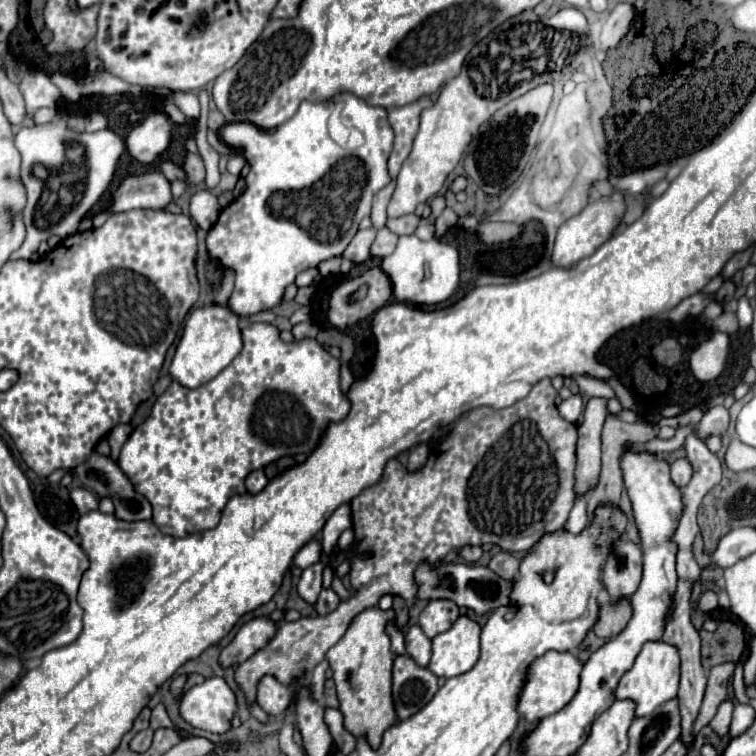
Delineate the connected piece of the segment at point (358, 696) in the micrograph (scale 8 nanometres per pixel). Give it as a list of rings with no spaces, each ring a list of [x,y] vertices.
[[[377,606],[359,612],[345,636],[327,652],[327,660],[333,670],[333,680],[339,696],[339,710],[345,716],[345,728],[353,736],[365,734],[369,744],[377,748],[381,744],[381,736],[387,728],[397,722],[391,698],[391,668],[393,668],[393,652],[391,638],[387,634],[387,624],[395,622],[395,610],[381,610]]]

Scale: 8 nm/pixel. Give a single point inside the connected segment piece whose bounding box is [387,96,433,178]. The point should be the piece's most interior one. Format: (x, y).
(405, 121)

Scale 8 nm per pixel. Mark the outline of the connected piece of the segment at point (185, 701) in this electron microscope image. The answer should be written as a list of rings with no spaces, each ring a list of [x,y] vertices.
[[[207,678],[183,694],[179,712],[193,728],[225,734],[237,714],[237,696],[223,678]]]

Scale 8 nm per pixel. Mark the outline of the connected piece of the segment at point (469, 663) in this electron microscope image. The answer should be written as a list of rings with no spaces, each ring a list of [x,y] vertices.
[[[461,616],[447,632],[433,638],[433,656],[427,668],[439,678],[453,678],[469,672],[479,660],[481,628]]]

